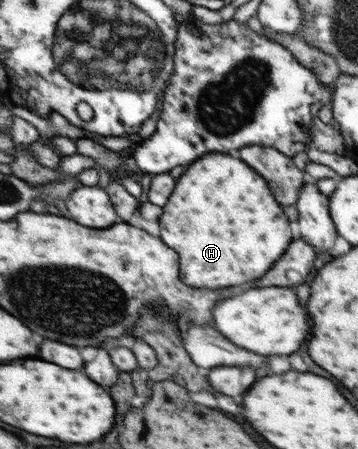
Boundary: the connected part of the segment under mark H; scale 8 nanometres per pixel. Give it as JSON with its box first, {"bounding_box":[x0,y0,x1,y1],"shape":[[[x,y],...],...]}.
{"bounding_box":[158,154,290,288],"shape":[[[206,154],[202,160],[190,164],[190,168],[178,178],[178,188],[174,188],[170,204],[162,206],[158,223],[162,242],[168,248],[174,248],[178,260],[182,260],[182,284],[190,288],[228,288],[258,280],[270,270],[272,262],[282,256],[290,242],[286,216],[274,202],[266,182],[246,164],[226,154]]]}

